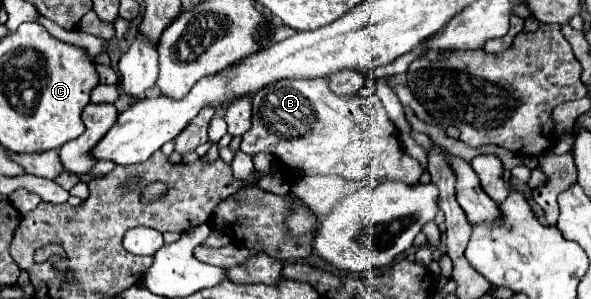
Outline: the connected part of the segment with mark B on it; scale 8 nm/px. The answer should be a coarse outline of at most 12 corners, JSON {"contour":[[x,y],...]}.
{"contour":[[328,78],[252,96],[240,150],[288,180],[334,174],[416,184],[376,96]]}

